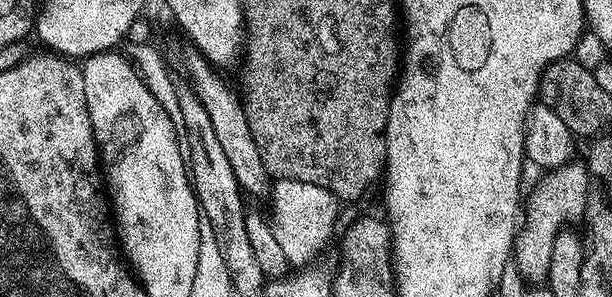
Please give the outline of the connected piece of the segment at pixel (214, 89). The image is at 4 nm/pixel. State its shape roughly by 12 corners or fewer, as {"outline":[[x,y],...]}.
{"outline":[[187,47],[212,130],[247,197],[271,195],[260,146],[239,95]]}

